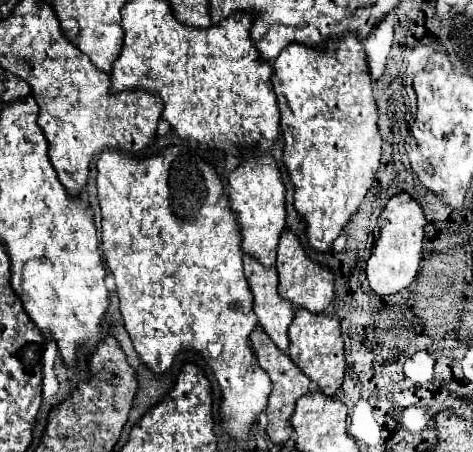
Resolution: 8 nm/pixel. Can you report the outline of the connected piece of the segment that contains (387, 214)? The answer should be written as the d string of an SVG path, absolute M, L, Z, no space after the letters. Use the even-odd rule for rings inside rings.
M396 193L386 203L384 211L378 217L378 225L374 229L374 247L368 259L368 267L366 267L370 287L378 295L398 293L400 289L406 289L414 281L420 269L420 259L422 259L424 227L426 227L424 211L412 195Z

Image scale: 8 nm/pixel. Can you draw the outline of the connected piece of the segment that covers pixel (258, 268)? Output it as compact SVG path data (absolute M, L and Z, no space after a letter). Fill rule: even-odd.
M244 255L244 275L254 293L254 313L258 323L278 349L288 349L288 325L294 317L294 305L278 295L276 267L264 267L254 257Z

